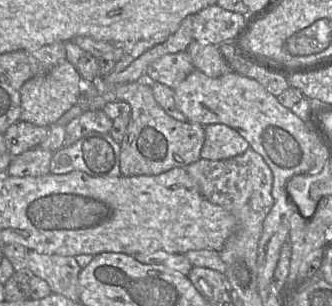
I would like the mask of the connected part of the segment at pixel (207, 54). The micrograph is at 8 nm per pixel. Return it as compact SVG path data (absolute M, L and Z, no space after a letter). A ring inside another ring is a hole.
M193 40L186 52L190 56L195 69L209 77L220 77L232 71L216 45Z

